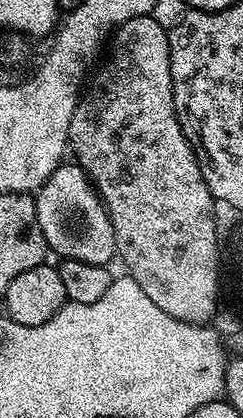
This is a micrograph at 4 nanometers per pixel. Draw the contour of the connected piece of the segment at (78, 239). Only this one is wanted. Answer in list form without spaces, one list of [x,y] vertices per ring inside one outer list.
[[[62,163],[36,190],[39,227],[50,254],[58,253],[58,258],[79,263],[95,263],[108,266],[117,252],[115,231],[107,215],[101,196],[93,188],[89,176],[76,163]]]

